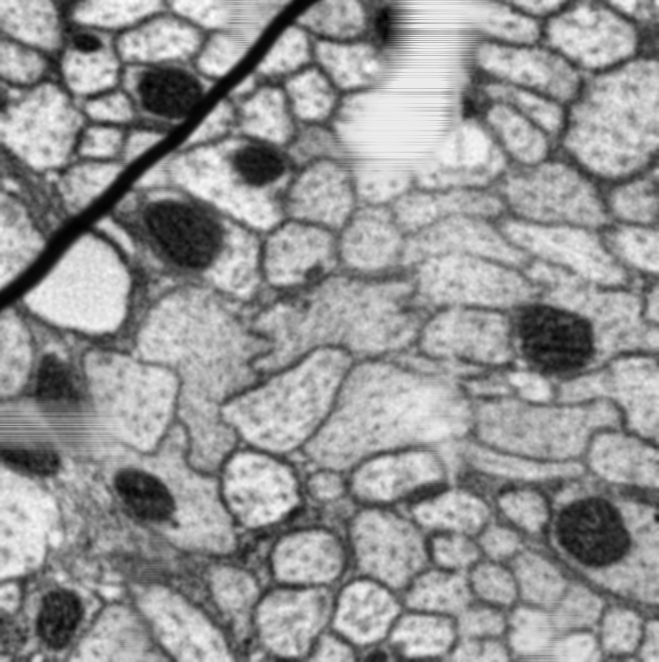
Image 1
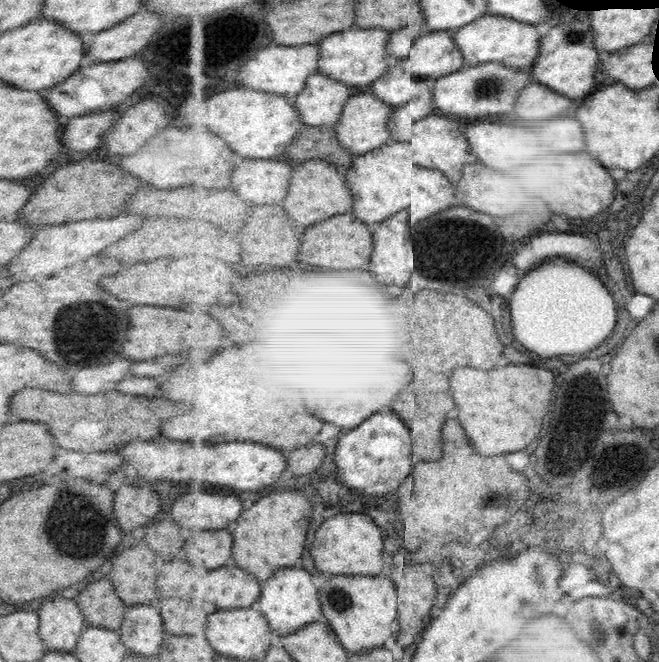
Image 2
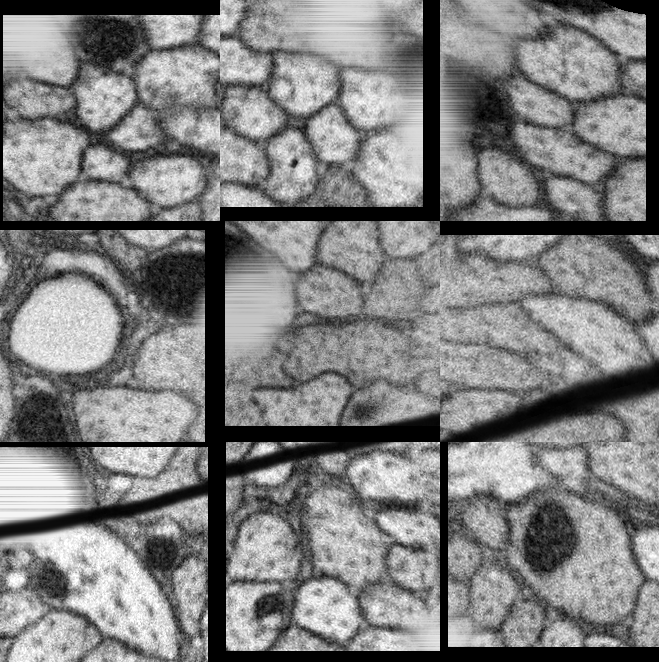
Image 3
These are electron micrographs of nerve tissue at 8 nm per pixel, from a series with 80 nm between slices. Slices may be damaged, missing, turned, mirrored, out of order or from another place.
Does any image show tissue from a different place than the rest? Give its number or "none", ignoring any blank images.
none

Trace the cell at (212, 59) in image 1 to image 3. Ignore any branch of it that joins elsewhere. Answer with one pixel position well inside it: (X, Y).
(226, 61)

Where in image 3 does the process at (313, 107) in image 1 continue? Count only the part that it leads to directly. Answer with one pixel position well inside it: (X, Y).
(334, 140)

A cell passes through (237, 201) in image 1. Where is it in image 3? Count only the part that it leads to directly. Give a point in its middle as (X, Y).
(291, 232)

